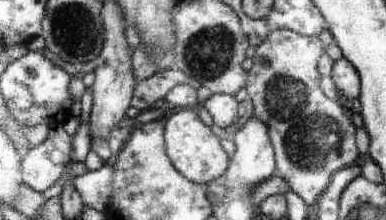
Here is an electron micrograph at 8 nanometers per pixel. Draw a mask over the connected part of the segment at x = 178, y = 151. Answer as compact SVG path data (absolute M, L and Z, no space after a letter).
M195 109L177 110L166 117L165 142L166 152L171 152L171 160L175 160L175 169L187 180L205 186L219 179L227 171L227 154L223 152L219 138L205 126Z

